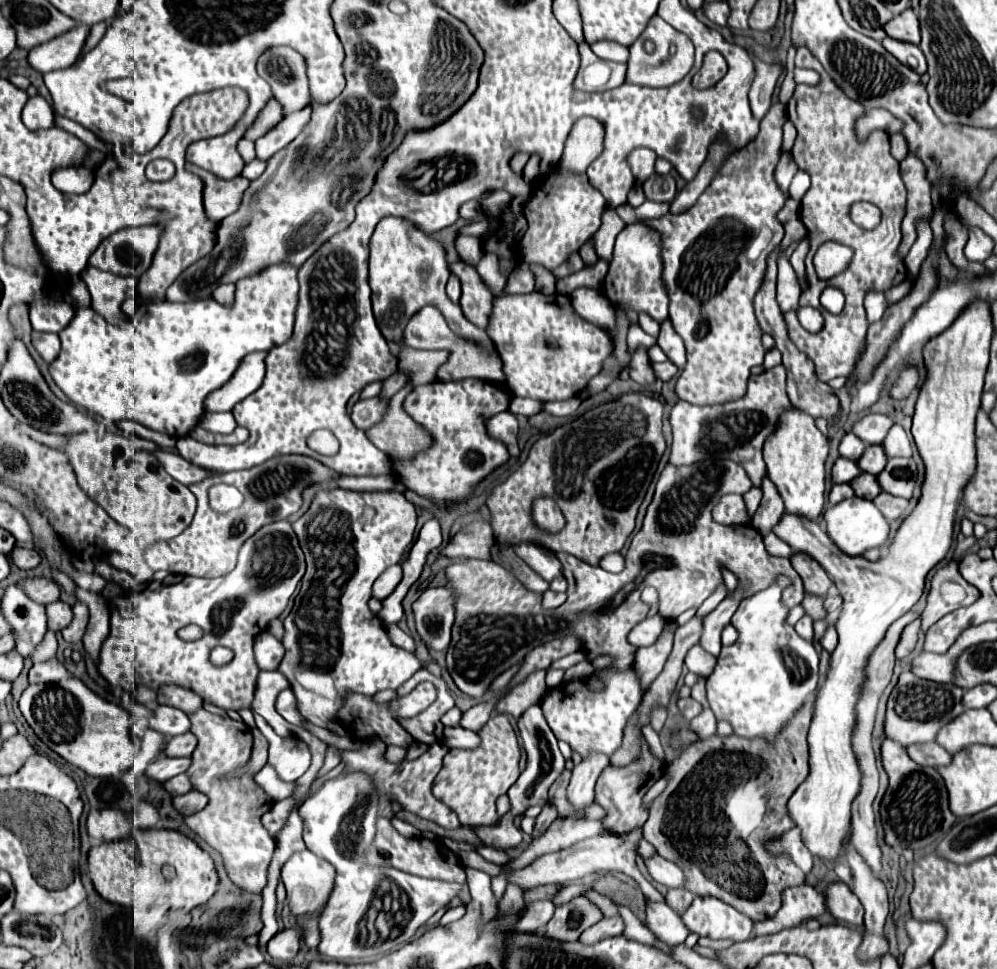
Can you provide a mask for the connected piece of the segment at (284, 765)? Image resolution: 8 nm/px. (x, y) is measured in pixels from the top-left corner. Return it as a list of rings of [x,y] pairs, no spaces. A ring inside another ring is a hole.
[[[253,714],[257,728],[269,740],[269,764],[277,770],[277,776],[281,780],[295,782],[307,772],[311,764],[311,752],[307,744],[297,738],[279,738],[259,714]]]

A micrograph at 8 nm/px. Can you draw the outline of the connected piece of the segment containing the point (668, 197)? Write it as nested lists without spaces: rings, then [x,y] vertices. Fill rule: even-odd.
[[[651,174],[643,182],[645,198],[655,200],[655,202],[673,202],[675,198],[675,178],[671,174]]]

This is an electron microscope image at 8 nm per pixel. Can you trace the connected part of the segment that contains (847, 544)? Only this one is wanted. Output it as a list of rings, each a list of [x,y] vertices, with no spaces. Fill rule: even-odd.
[[[849,498],[845,502],[839,502],[835,506],[829,506],[823,512],[823,520],[825,520],[825,530],[827,530],[829,538],[835,542],[835,546],[841,552],[845,552],[849,556],[861,556],[865,550],[879,548],[879,546],[883,546],[887,542],[889,522],[877,510],[877,506],[873,506],[871,500],[865,500],[865,498]]]

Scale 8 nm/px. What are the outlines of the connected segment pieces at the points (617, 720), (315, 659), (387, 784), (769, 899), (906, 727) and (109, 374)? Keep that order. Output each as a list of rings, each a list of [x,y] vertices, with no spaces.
[[[633,668],[627,672],[603,672],[603,678],[605,690],[601,692],[591,692],[583,682],[573,682],[571,694],[559,698],[559,692],[567,692],[563,686],[559,686],[553,688],[541,702],[549,728],[555,732],[557,738],[567,740],[567,744],[581,756],[585,756],[589,750],[613,754],[617,746],[621,746],[623,730],[629,716],[637,710],[641,702],[641,686]]]
[[[343,488],[319,490],[311,500],[309,510],[291,524],[305,554],[307,572],[301,580],[301,590],[295,598],[295,606],[283,622],[285,658],[279,664],[279,672],[283,672],[291,682],[291,690],[297,698],[297,708],[309,722],[347,736],[347,732],[335,720],[335,712],[343,706],[341,698],[345,696],[345,690],[361,692],[367,696],[373,696],[379,690],[397,690],[421,668],[419,660],[411,652],[395,646],[389,640],[385,626],[367,606],[367,600],[371,598],[371,586],[377,576],[387,566],[399,564],[403,554],[411,546],[415,524],[415,508],[405,500],[405,496],[393,492],[355,492]]]
[[[365,740],[363,746],[357,748],[357,750],[339,750],[339,756],[341,756],[341,764],[345,764],[345,772],[365,772],[367,776],[373,776],[377,792],[381,796],[389,796],[389,800],[397,802],[403,810],[413,812],[413,814],[417,814],[425,820],[431,820],[431,822],[435,822],[435,824],[439,824],[447,830],[461,826],[459,820],[457,820],[457,814],[431,794],[433,778],[441,770],[443,756],[449,752],[449,748],[443,742],[431,744],[425,750],[425,754],[421,754],[413,762],[403,760],[403,762],[397,762],[397,764],[391,764],[383,758],[383,752],[385,752],[385,744],[381,740]]]
[[[815,694],[793,714],[773,742],[767,742],[765,738],[747,740],[735,734],[713,734],[703,742],[687,746],[681,756],[669,764],[667,770],[671,772],[671,782],[663,794],[653,800],[649,808],[649,820],[643,826],[643,836],[661,856],[669,858],[683,870],[685,888],[693,894],[715,896],[751,920],[765,920],[779,910],[781,892],[785,888],[799,886],[805,880],[805,874],[797,870],[793,860],[787,856],[771,856],[765,850],[765,842],[795,828],[795,822],[787,810],[787,802],[797,786],[809,776],[807,730],[813,718],[813,704]]]
[[[901,672],[899,682],[895,684],[885,710],[885,736],[899,742],[901,746],[911,746],[917,742],[931,742],[935,740],[935,734],[945,722],[951,722],[957,718],[957,714],[965,712],[961,704],[963,688],[953,684],[937,684],[923,678],[917,678],[911,672]]]
[[[277,264],[263,270],[259,276],[237,282],[235,304],[231,308],[217,304],[213,296],[187,304],[171,304],[165,300],[149,302],[141,304],[139,312],[129,318],[125,326],[111,326],[91,308],[77,308],[75,320],[59,332],[61,352],[59,358],[49,364],[49,374],[73,404],[111,420],[108,431],[112,433],[121,433],[117,426],[121,420],[135,420],[143,426],[151,426],[151,430],[181,438],[197,426],[203,414],[205,396],[233,376],[245,354],[257,350],[267,352],[289,340],[295,320],[297,292],[297,268]]]

